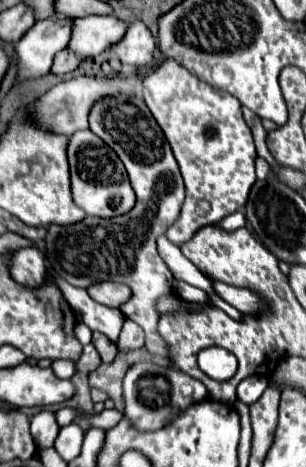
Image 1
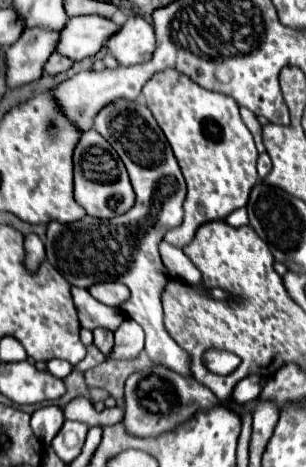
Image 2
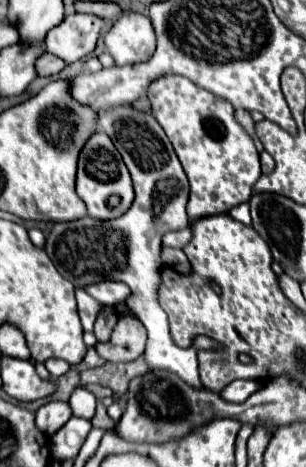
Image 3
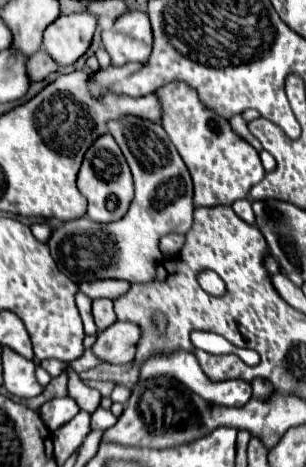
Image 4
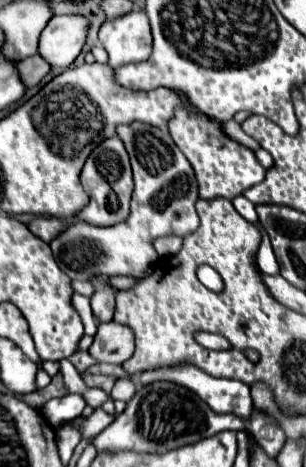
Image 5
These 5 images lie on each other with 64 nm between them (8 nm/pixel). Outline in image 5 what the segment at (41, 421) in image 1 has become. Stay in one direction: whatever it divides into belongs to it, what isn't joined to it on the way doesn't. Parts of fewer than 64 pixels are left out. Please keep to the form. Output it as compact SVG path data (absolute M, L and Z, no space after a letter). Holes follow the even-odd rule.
M66 394L62 398L52 398L42 406L42 416L48 420L48 424L62 426L74 418L80 416L80 412L84 410L84 398L78 394Z

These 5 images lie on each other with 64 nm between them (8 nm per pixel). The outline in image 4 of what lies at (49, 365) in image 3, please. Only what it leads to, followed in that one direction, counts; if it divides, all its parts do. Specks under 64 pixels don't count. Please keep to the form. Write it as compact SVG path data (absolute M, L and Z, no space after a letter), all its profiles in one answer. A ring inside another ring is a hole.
M44 360L44 362L40 362L40 366L42 366L44 370L48 370L52 378L56 378L58 374L62 374L62 372L68 368L68 364L64 364L64 362L60 362L60 360Z

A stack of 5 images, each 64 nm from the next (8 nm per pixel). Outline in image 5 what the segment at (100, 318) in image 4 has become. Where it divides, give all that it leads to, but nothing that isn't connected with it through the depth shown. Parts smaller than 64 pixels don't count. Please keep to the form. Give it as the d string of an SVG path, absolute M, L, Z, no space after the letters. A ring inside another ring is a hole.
M98 276L92 278L92 284L96 288L92 300L92 312L100 322L110 322L114 318L114 298L116 292L108 286L108 278L106 276Z

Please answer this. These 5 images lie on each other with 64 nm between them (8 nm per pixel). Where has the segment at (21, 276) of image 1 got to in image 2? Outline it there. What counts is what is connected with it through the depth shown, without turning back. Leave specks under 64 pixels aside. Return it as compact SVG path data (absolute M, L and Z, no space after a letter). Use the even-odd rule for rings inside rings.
M28 234L24 240L26 252L28 252L28 268L36 268L36 264L40 264L40 260L44 260L44 244L36 234Z

